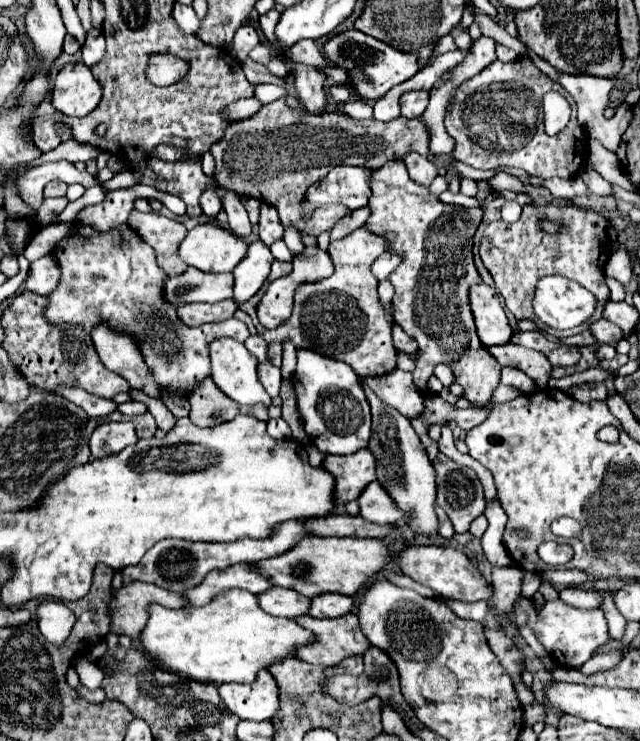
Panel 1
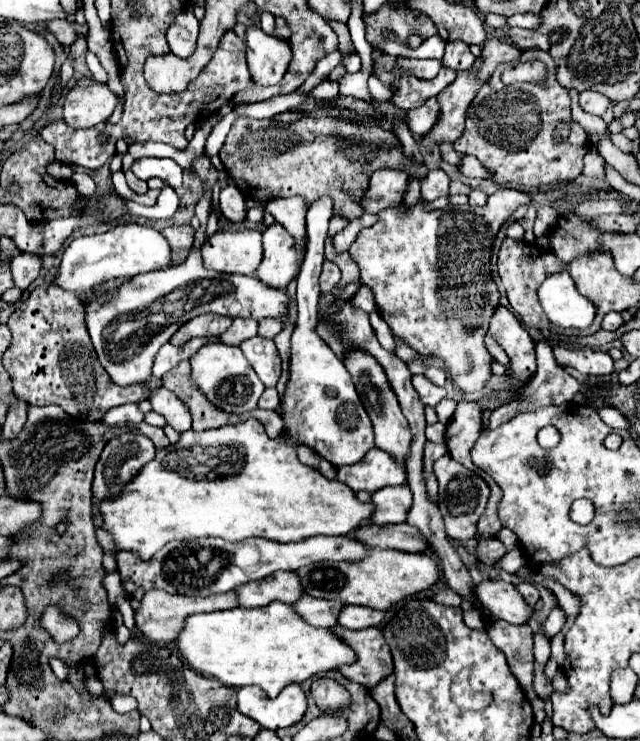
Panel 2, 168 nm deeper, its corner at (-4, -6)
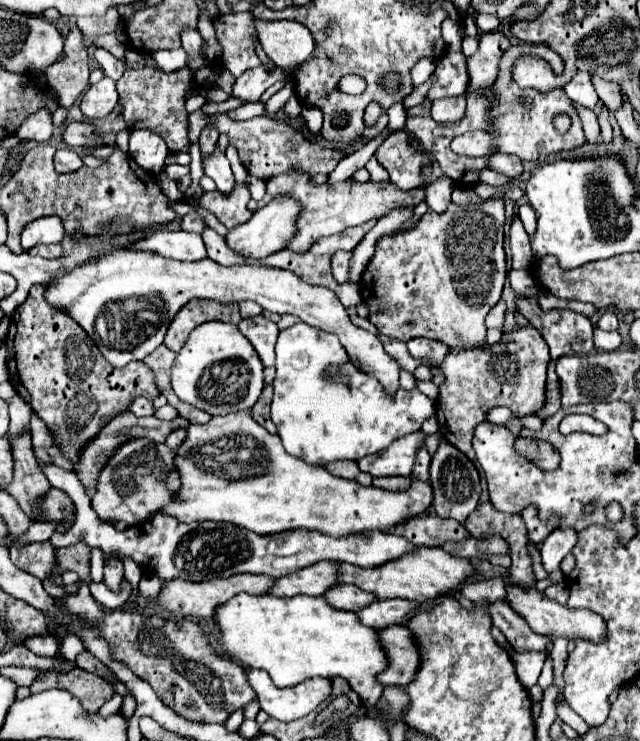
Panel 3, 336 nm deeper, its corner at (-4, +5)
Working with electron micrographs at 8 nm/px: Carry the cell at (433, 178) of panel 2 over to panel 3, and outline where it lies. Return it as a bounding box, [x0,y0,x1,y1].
[426,174,454,212]

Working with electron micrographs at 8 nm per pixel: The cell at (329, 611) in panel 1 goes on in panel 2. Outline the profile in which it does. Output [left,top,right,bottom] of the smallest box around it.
[338,605,384,629]

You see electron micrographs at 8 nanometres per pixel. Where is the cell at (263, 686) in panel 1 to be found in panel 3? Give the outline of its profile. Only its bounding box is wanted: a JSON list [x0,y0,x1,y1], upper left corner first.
[248,668,330,722]

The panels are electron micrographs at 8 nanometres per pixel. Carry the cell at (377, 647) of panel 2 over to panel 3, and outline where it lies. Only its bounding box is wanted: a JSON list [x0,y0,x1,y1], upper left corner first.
[376,624,418,686]

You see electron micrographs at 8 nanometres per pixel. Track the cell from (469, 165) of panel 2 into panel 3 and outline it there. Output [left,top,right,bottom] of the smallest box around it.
[488,152,524,178]

